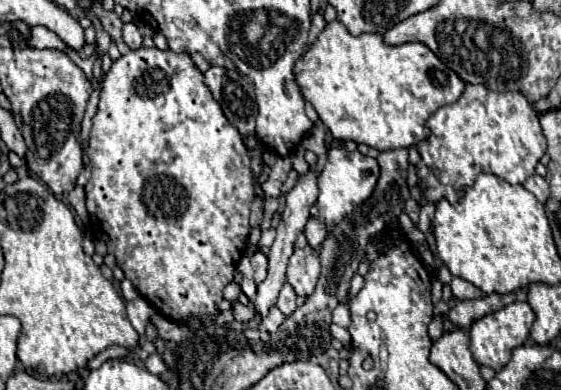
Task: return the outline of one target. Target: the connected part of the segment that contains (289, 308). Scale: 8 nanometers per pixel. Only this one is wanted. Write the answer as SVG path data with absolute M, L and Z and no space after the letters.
M284 283L280 295L278 295L278 303L276 307L284 313L284 315L292 315L294 309L296 309L296 293L294 289L290 287L290 283Z

